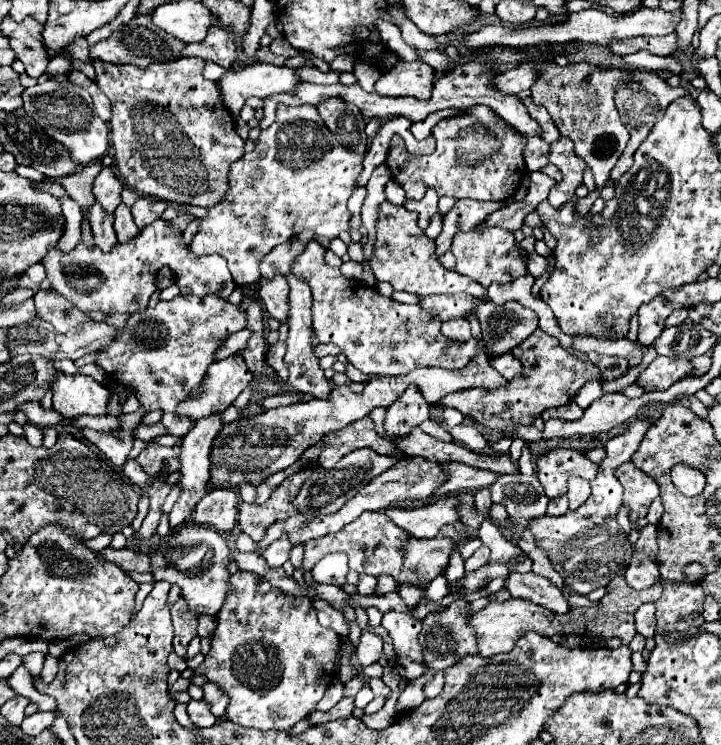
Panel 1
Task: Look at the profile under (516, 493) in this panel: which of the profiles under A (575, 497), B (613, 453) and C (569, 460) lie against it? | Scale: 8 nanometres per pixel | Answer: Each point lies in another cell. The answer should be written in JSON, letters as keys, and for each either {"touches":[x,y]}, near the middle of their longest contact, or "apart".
{"A":"apart","B":{"touches":[535,518]},"C":{"touches":[542,487]}}

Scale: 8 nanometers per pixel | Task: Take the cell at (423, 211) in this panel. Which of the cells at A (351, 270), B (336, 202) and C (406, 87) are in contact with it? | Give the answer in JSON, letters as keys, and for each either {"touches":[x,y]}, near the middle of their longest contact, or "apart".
{"A":"apart","B":"apart","C":"apart"}

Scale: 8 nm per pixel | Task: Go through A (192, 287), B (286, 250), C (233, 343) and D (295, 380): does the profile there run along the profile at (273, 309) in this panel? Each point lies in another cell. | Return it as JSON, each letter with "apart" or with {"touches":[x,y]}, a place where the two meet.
{"A":"apart","B":{"touches":[273,276]},"C":"apart","D":{"touches":[287,298]}}

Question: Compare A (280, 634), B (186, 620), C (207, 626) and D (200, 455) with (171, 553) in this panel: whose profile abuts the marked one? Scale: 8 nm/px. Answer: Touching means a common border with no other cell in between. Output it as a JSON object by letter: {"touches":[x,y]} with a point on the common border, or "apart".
{"A":{"touches":[226,597]},"B":{"touches":[188,605]},"C":{"touches":[206,614]},"D":{"touches":[180,527]}}

